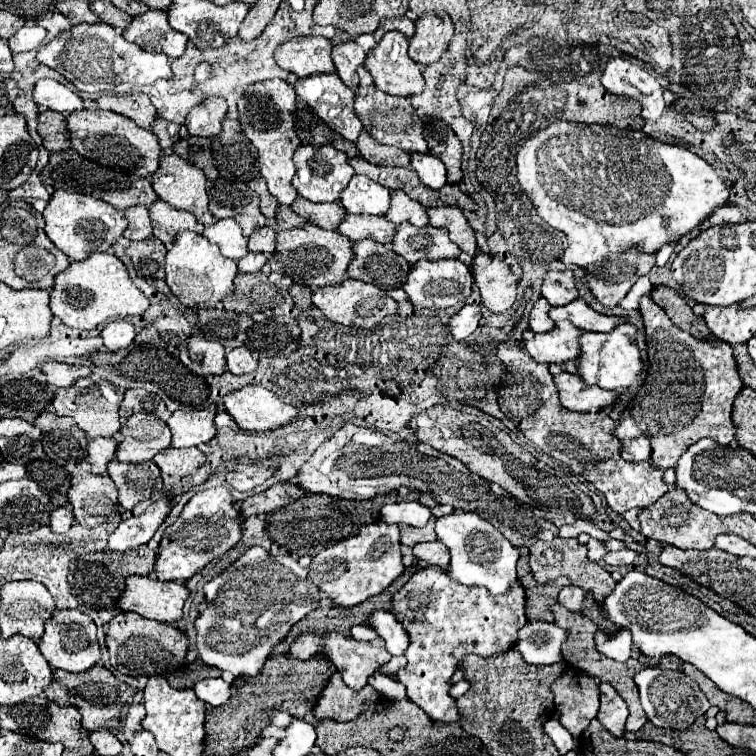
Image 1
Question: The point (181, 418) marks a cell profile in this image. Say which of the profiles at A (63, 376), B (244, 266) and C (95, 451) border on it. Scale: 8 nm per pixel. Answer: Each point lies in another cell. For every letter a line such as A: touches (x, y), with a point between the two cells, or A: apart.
A: apart
B: apart
C: apart

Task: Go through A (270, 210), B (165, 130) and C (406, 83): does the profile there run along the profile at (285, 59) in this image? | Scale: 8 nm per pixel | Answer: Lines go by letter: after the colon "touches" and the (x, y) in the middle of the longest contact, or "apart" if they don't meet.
A: apart
B: apart
C: apart

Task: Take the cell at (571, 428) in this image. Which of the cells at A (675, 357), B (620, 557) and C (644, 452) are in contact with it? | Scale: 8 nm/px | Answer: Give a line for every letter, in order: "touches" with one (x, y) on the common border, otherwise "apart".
A: touches (616, 435)
B: apart
C: touches (629, 460)

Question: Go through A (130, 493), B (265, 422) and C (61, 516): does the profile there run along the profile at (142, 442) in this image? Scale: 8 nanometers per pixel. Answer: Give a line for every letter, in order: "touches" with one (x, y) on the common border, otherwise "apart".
A: touches (132, 463)
B: apart
C: apart

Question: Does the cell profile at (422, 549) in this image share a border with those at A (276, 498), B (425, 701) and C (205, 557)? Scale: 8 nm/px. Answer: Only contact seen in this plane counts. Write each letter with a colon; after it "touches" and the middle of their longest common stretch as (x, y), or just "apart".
A: apart
B: touches (436, 566)
C: apart

